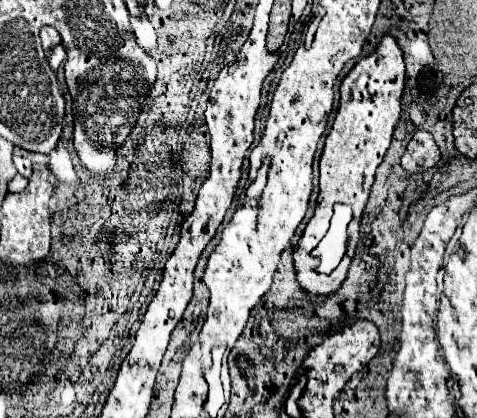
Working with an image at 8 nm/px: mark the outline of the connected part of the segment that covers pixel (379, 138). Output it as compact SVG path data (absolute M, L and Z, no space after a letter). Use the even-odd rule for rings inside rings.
M391 36L383 38L383 42L377 46L375 54L361 58L341 82L339 112L337 112L331 132L325 138L325 148L323 148L323 156L319 162L321 190L319 190L317 208L315 208L313 218L307 222L307 226L301 234L299 244L293 250L297 282L299 282L301 290L305 290L311 296L333 296L335 292L339 292L343 280L347 278L347 270L351 266L353 252L355 252L355 246L359 240L359 224L361 224L363 210L369 200L375 170L383 162L383 156L389 148L395 124L399 122L403 86L405 86L405 62L403 62L403 54L401 54L397 42ZM337 202L351 204L355 218L349 226L351 240L349 240L349 250L347 250L345 258L329 276L325 276L325 274L317 274L313 270L317 260L311 258L311 250L317 246L317 242L327 232L329 220L333 214L333 204L337 204Z

